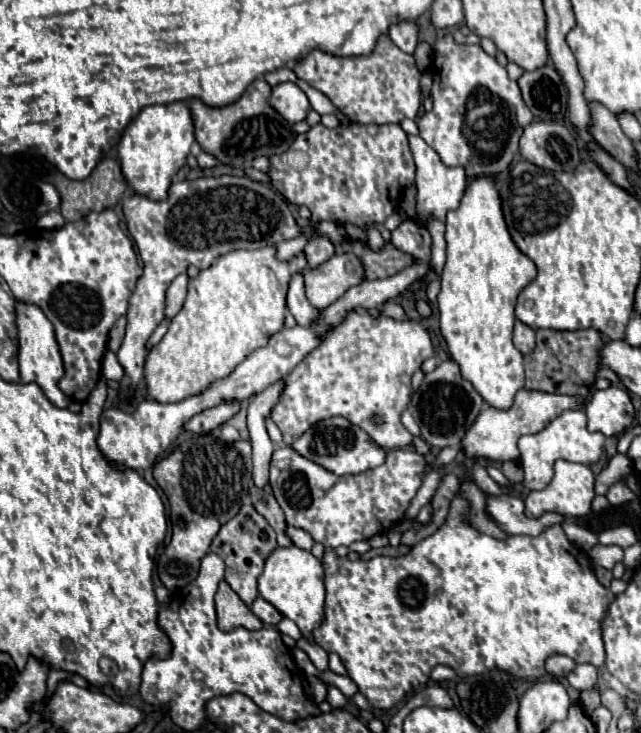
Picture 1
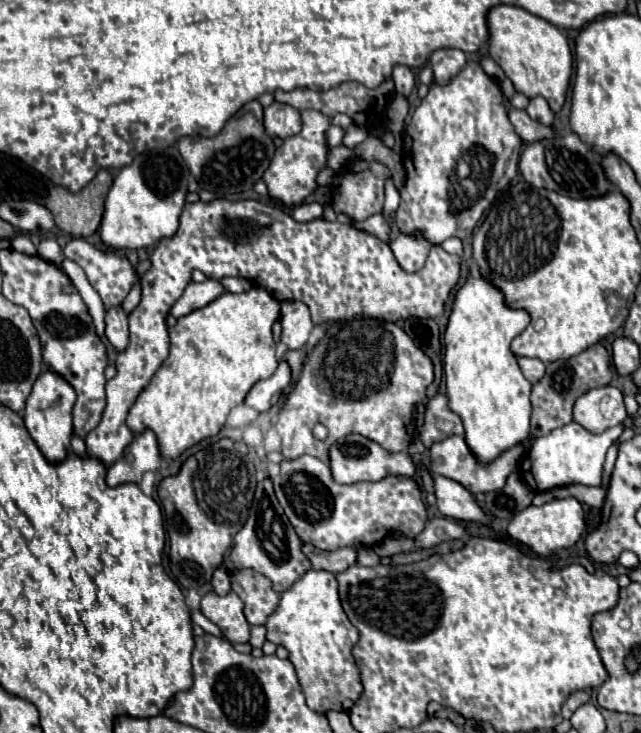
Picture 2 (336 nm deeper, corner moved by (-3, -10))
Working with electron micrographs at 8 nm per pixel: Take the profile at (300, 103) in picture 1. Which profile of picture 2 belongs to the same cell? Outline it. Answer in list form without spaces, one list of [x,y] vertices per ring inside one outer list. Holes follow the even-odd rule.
[[[273,102],[263,112],[263,126],[265,126],[265,132],[271,138],[281,138],[283,140],[283,138],[295,136],[301,130],[299,110],[287,106],[287,104]]]

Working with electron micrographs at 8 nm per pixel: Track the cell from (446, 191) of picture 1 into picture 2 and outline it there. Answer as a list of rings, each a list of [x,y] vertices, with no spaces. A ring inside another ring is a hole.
[[[399,234],[395,240],[391,240],[391,250],[399,262],[399,266],[405,272],[419,272],[427,260],[427,254],[431,250],[431,244],[423,238],[413,238]]]

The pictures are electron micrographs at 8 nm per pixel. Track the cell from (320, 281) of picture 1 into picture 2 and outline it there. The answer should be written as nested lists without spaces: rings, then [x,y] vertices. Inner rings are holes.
[[[281,302],[279,322],[281,344],[285,344],[289,350],[301,348],[313,330],[309,308],[303,302]]]

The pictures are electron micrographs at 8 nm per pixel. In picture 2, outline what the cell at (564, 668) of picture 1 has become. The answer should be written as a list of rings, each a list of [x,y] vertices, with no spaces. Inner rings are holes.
[[[581,690],[581,692],[573,692],[573,694],[567,698],[565,706],[567,706],[571,712],[575,712],[579,706],[587,704],[589,700],[591,700],[591,694],[589,694],[589,692],[585,692],[585,690]]]

